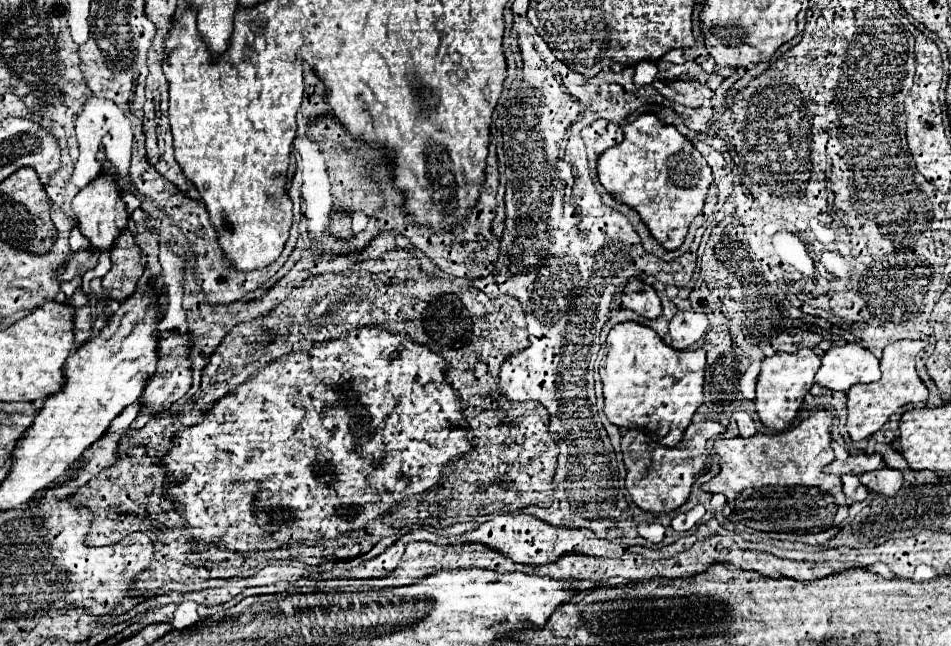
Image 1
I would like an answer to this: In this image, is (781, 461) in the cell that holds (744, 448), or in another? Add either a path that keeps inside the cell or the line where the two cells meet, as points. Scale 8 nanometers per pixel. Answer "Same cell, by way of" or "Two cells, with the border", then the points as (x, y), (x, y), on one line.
Same cell, by way of (762, 458)

